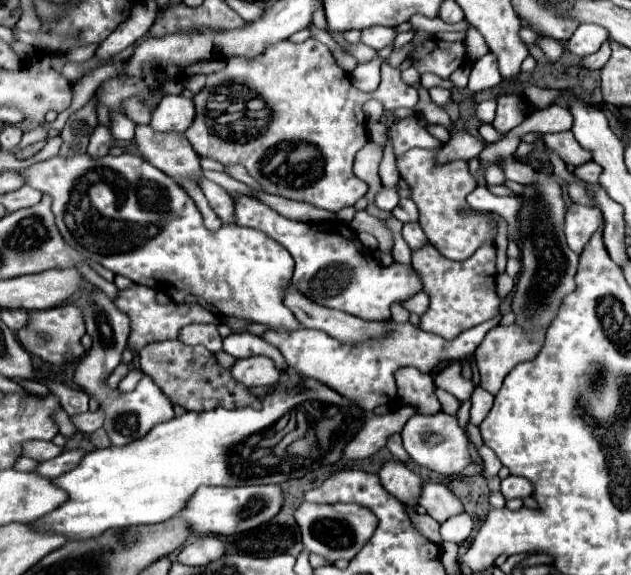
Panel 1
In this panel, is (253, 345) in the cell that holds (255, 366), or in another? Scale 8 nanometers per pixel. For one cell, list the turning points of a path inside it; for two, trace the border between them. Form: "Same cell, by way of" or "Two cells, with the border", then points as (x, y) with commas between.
Two cells, with the border (237, 360), (253, 356), (266, 356), (274, 362), (274, 365), (280, 370), (281, 374)

